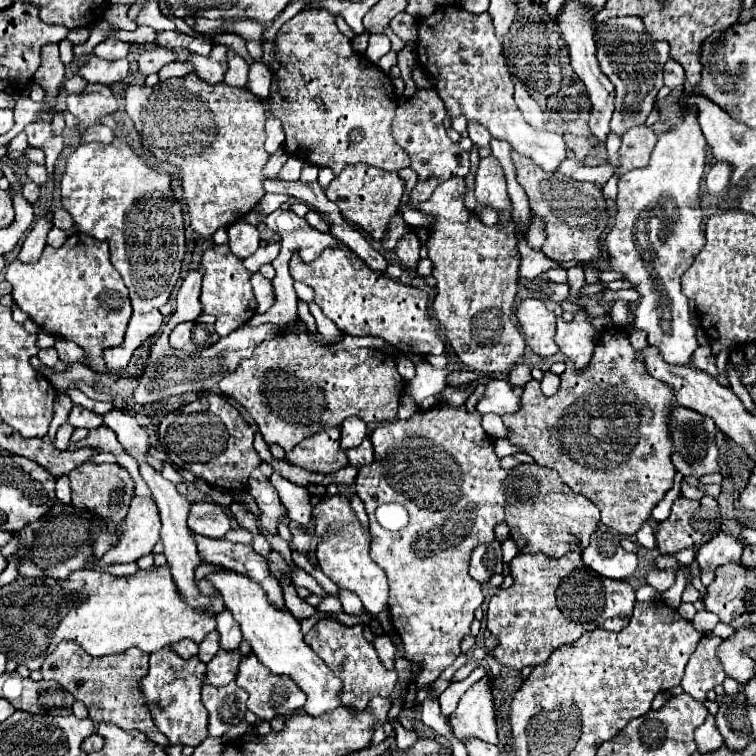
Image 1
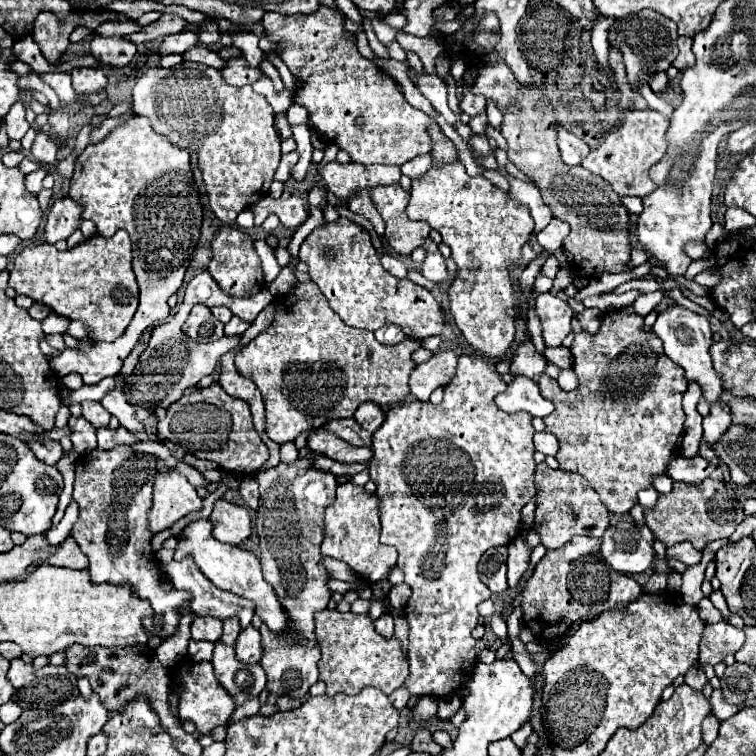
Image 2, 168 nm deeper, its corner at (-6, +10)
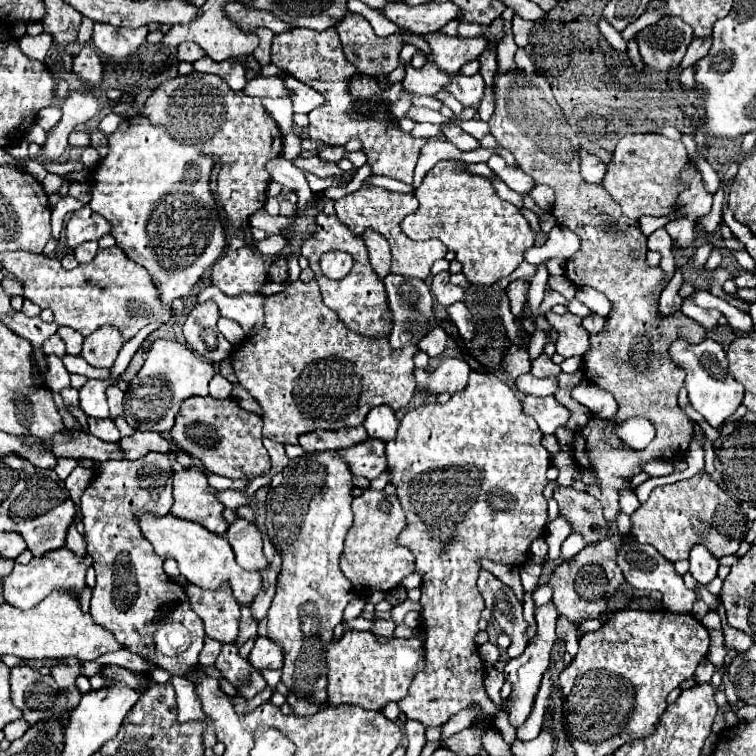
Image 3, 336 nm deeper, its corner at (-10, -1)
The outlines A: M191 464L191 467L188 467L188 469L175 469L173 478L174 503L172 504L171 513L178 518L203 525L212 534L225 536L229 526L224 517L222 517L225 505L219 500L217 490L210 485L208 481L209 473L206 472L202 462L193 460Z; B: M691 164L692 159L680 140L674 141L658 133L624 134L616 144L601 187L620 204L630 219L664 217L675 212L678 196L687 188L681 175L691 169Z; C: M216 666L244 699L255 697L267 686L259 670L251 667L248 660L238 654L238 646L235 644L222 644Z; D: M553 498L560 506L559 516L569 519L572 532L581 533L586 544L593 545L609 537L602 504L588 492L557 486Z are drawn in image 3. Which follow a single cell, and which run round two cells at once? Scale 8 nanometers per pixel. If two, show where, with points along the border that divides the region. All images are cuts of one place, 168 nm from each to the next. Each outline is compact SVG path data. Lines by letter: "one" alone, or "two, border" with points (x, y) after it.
A: one
B: one
C: one
D: one

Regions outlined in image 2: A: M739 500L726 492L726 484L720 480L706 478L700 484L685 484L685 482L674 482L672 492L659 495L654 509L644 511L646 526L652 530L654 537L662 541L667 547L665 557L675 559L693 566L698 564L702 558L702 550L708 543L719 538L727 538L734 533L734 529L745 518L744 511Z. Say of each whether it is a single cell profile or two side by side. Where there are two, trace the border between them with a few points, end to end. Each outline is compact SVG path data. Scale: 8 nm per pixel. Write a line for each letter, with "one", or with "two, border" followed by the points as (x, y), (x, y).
A: two, border (667, 548), (681, 541), (688, 541), (701, 551)

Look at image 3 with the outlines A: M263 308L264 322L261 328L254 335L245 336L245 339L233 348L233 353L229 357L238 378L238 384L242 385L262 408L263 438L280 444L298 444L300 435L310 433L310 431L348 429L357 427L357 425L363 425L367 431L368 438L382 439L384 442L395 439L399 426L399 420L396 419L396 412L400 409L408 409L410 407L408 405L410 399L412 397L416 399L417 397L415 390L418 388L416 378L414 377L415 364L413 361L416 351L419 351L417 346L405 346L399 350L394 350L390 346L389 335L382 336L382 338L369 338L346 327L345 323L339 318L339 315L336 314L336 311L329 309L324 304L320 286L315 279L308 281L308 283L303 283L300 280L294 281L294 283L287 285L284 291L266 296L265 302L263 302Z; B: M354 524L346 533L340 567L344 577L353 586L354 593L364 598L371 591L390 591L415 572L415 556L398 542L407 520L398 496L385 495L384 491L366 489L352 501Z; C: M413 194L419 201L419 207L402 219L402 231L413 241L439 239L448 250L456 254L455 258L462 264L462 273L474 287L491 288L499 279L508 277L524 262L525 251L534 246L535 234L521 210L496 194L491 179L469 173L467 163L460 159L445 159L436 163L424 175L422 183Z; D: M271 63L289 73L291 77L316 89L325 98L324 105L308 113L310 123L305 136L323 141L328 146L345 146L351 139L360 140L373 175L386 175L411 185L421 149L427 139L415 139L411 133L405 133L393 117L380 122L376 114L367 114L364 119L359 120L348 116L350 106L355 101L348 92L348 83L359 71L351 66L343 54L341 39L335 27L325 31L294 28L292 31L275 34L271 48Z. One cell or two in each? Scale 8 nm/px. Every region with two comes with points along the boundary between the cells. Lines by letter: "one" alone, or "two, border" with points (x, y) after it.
A: two, border (395, 412), (385, 404), (374, 406), (365, 416), (363, 424)
B: one
C: one
D: one

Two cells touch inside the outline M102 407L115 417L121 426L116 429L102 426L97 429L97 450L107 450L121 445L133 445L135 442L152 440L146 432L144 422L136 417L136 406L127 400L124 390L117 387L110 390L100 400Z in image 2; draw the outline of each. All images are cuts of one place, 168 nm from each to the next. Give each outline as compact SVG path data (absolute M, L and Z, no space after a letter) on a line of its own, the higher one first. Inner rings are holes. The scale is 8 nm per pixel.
M117 387L114 390L110 390L100 402L102 407L110 413L111 417L115 417L119 424L126 428L128 432L133 433L142 442L152 440L151 433L146 432L146 428L144 428L144 422L140 422L136 417L136 406L130 404L122 388Z
M122 425L116 429L102 426L97 429L97 450L107 450L121 445L133 445L141 442L137 436L128 432Z

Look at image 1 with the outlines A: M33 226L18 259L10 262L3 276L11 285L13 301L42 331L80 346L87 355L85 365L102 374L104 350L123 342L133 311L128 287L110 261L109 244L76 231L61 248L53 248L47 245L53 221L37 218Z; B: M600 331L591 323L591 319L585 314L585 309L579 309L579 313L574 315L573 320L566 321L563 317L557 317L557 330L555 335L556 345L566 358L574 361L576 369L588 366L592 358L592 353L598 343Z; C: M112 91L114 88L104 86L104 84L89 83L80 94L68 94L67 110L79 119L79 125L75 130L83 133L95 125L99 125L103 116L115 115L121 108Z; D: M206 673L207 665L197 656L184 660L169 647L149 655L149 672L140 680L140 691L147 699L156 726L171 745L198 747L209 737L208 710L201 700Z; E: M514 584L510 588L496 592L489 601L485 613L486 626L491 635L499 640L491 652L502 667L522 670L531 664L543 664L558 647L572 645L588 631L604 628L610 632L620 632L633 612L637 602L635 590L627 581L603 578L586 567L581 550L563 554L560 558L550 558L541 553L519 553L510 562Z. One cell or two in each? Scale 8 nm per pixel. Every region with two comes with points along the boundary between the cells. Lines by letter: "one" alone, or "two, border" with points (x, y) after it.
A: two, border (47, 245), (42, 250), (41, 255), (33, 262), (17, 259)
B: one
C: one
D: one
E: one

